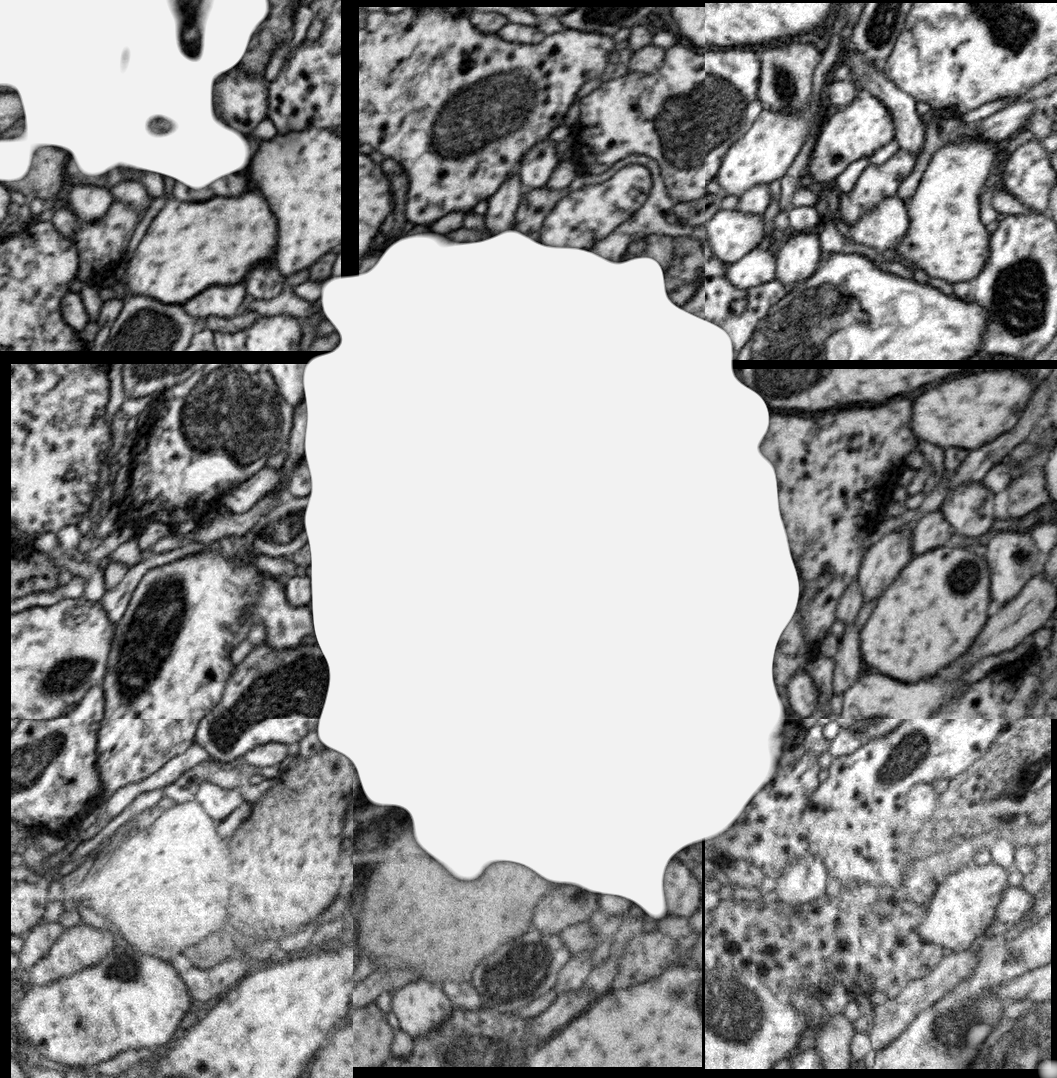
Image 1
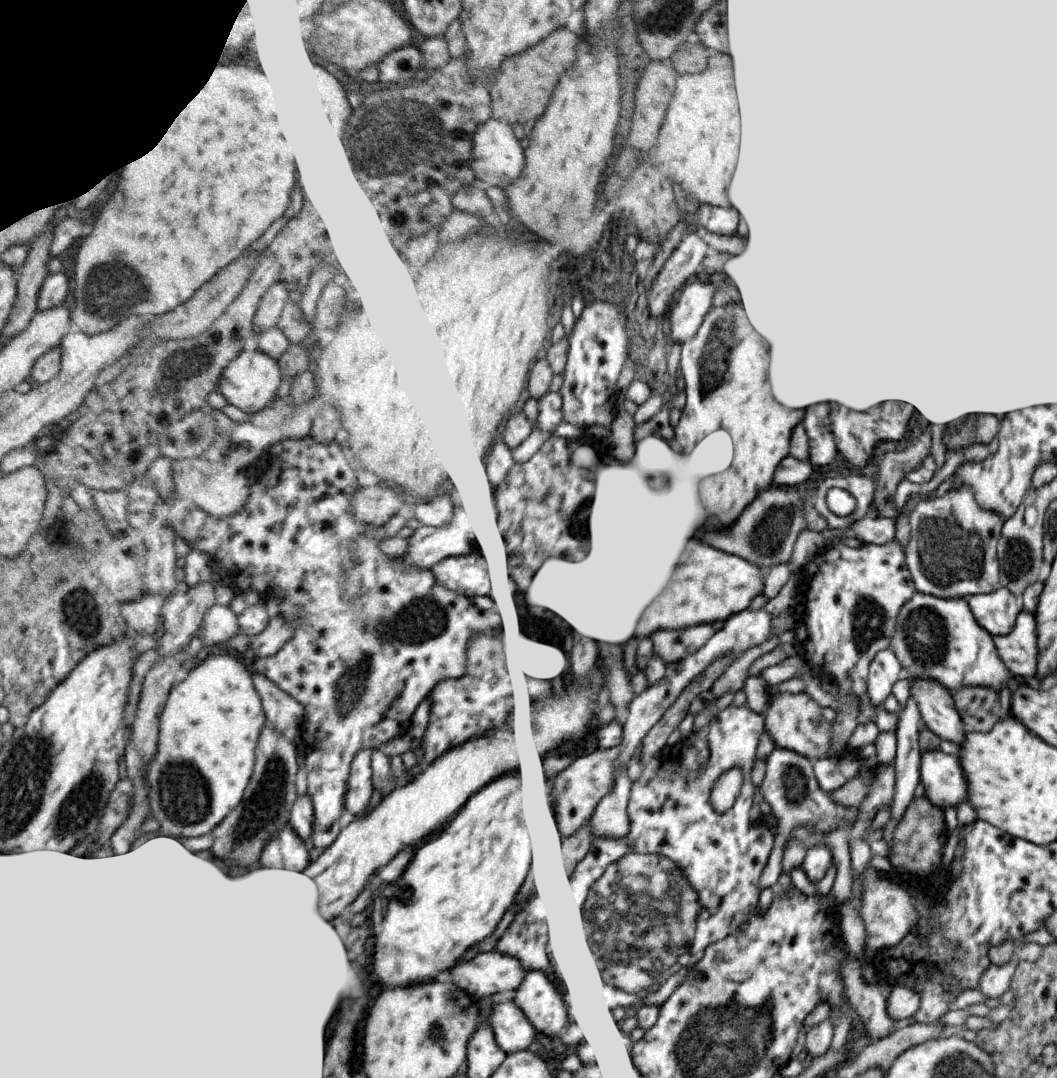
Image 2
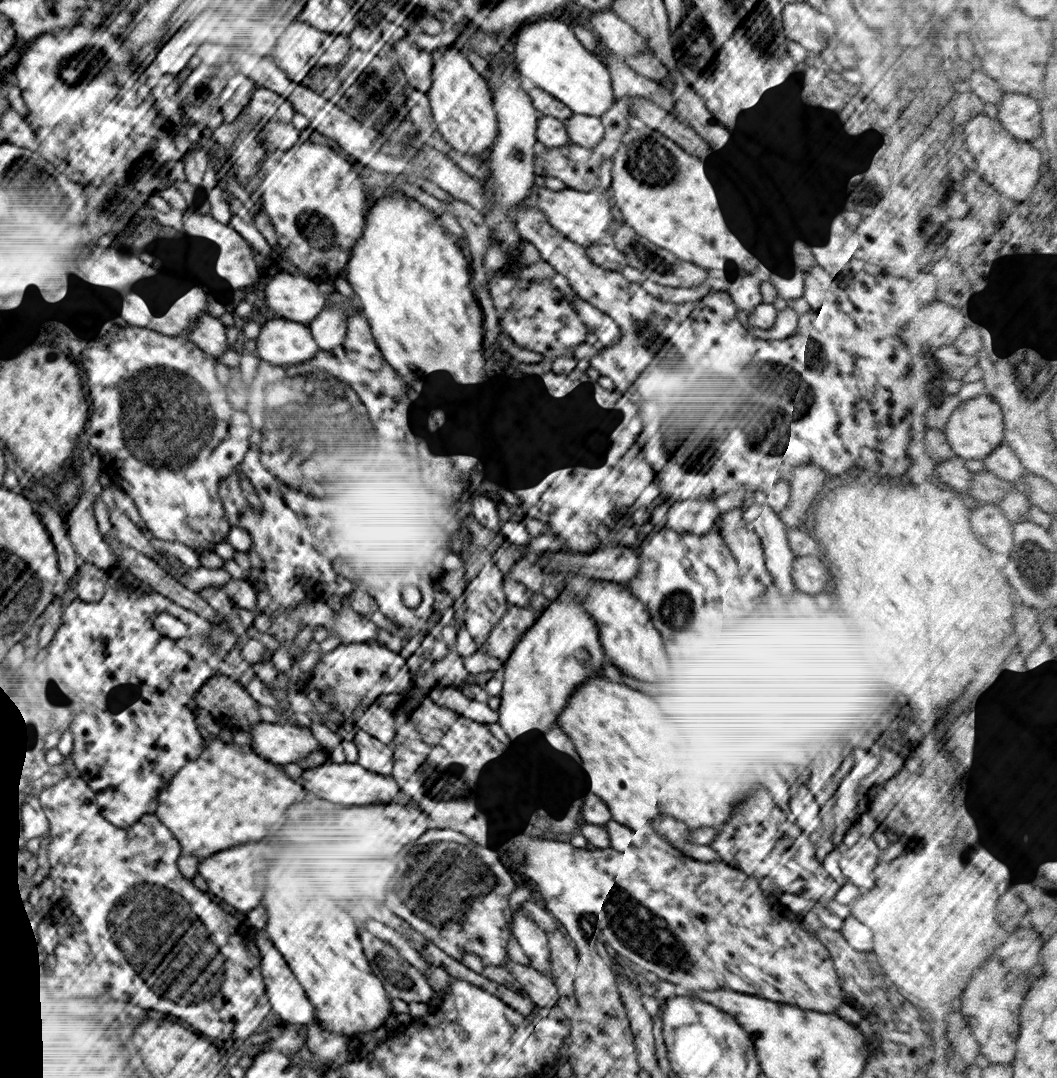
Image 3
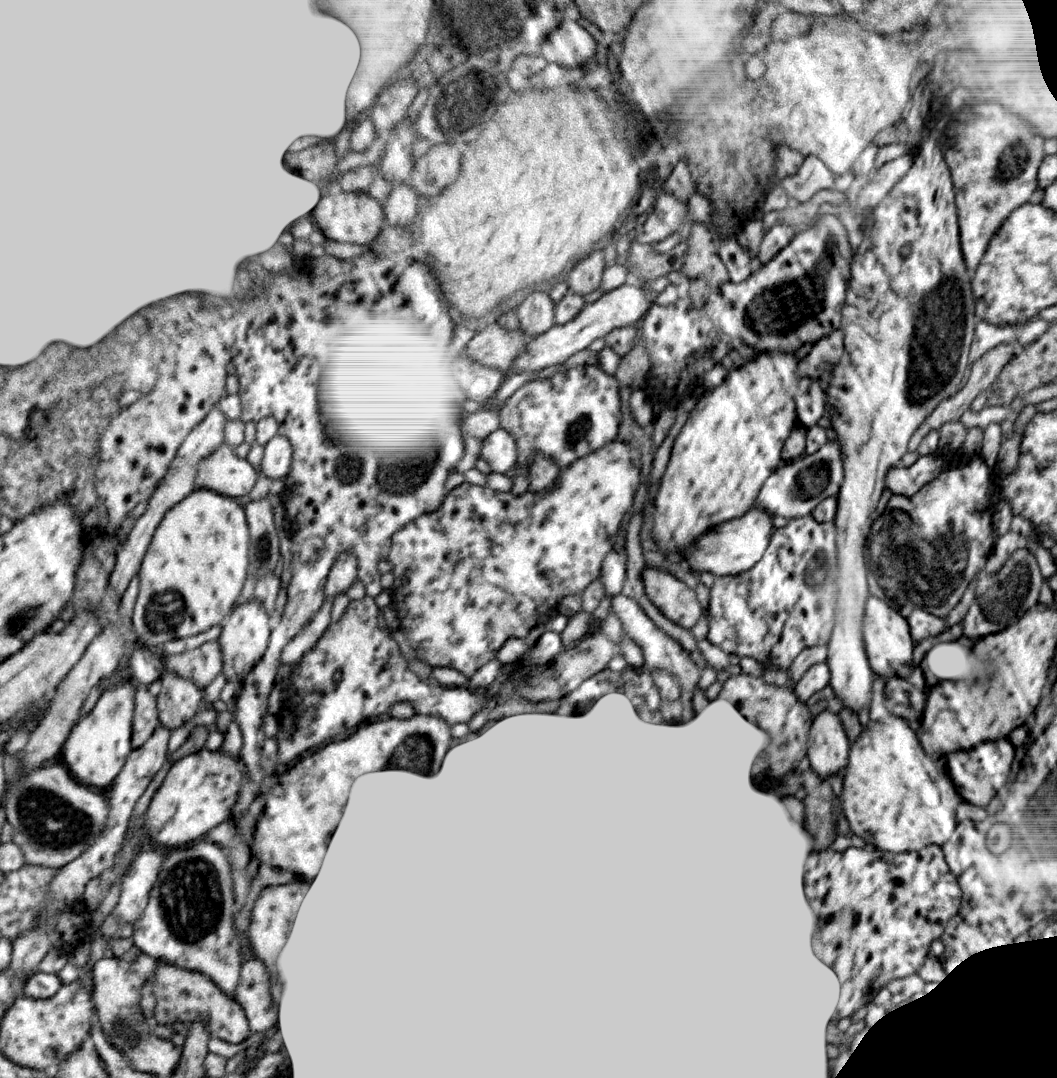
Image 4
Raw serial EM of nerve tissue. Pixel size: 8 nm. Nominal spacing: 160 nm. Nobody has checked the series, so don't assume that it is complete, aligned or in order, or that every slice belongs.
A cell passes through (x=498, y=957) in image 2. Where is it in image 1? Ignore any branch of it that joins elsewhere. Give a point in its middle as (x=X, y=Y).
(x=758, y=267)

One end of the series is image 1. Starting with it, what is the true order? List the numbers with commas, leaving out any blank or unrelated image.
1, 4, 3, 2

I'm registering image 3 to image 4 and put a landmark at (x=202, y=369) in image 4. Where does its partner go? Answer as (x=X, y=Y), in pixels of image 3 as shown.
(x=879, y=241)

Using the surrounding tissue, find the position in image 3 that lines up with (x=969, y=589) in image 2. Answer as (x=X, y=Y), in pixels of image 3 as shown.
(x=400, y=873)

